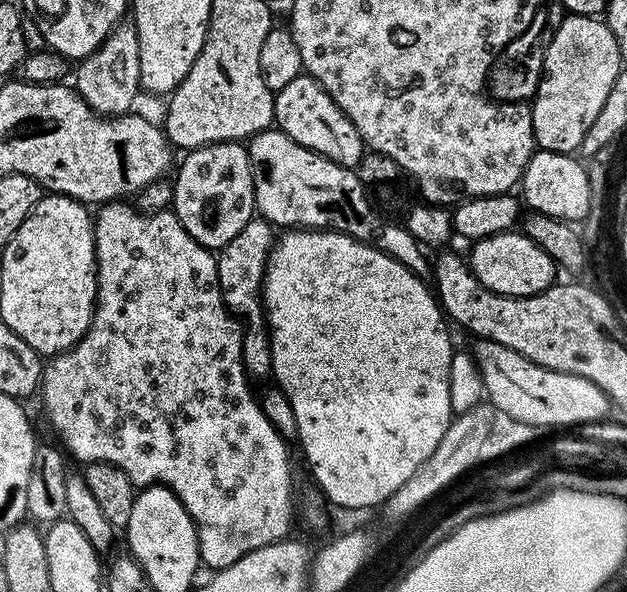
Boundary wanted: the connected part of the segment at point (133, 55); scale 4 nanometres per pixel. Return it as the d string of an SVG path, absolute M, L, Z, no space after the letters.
M125 18L112 29L109 36L83 60L75 65L76 93L101 116L122 116L133 111L136 95L141 95L140 51L138 34L131 19Z

